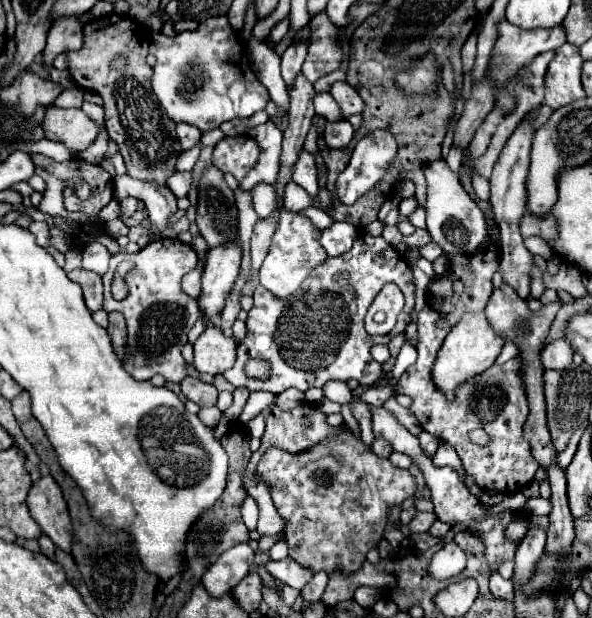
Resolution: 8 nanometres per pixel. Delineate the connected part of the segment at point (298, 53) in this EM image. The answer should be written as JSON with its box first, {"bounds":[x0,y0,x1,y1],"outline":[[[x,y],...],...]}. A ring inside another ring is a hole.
{"bounds":[281,36,309,84],"outline":[[[299,36],[299,40],[285,50],[281,58],[281,76],[287,84],[291,84],[295,74],[301,70],[301,64],[307,56],[307,46],[309,46],[309,36]]]}

